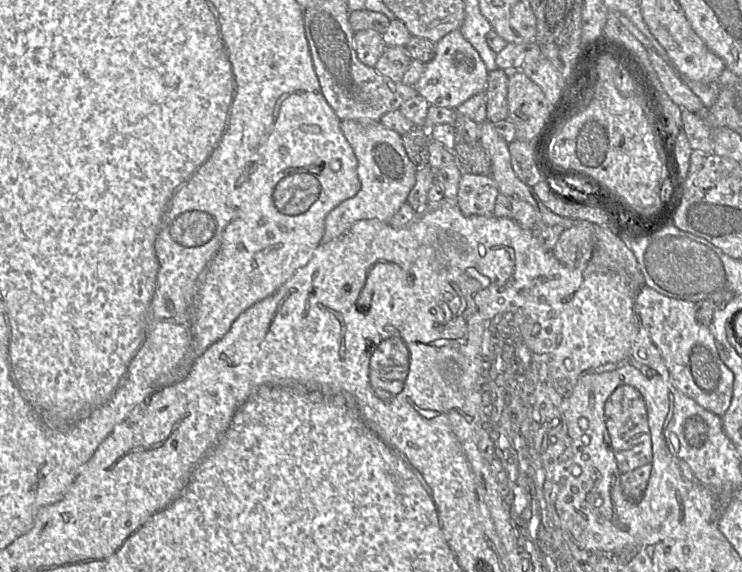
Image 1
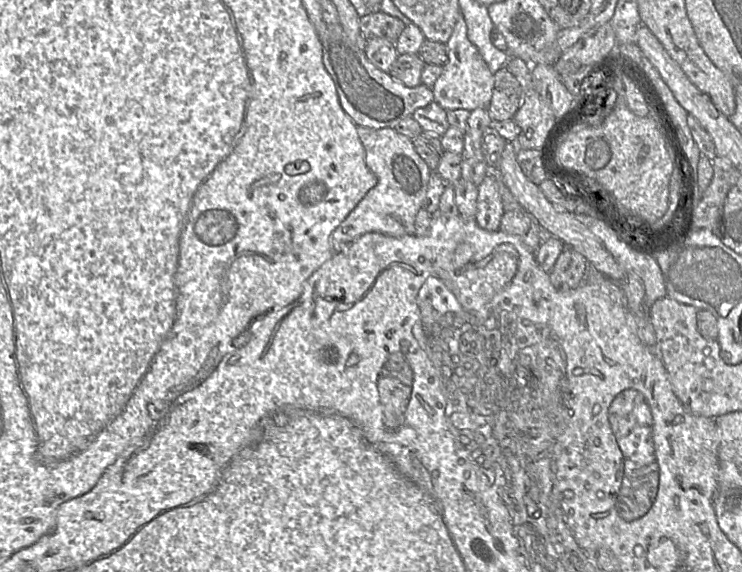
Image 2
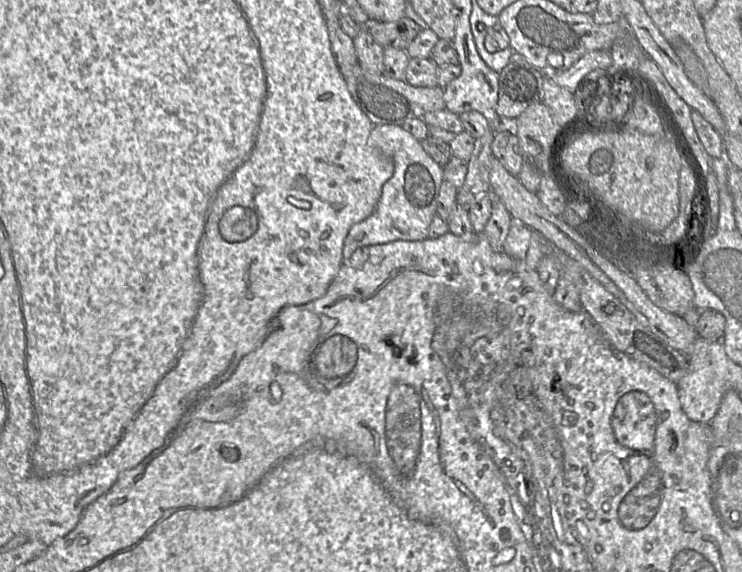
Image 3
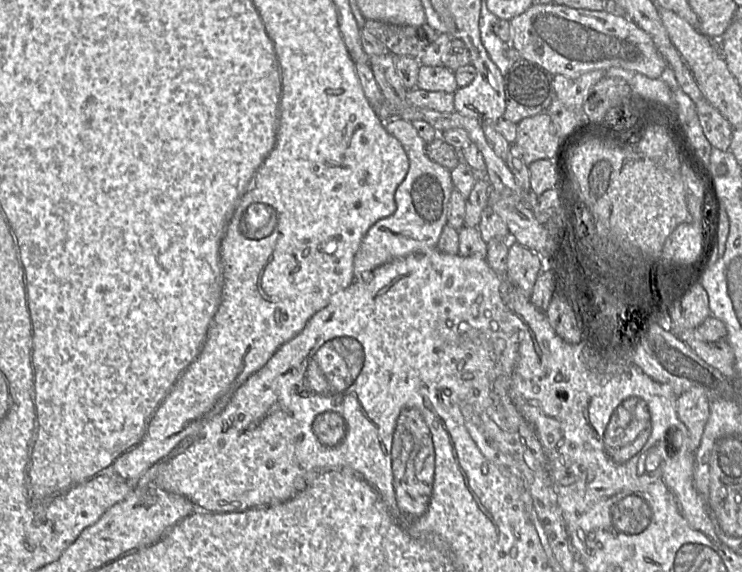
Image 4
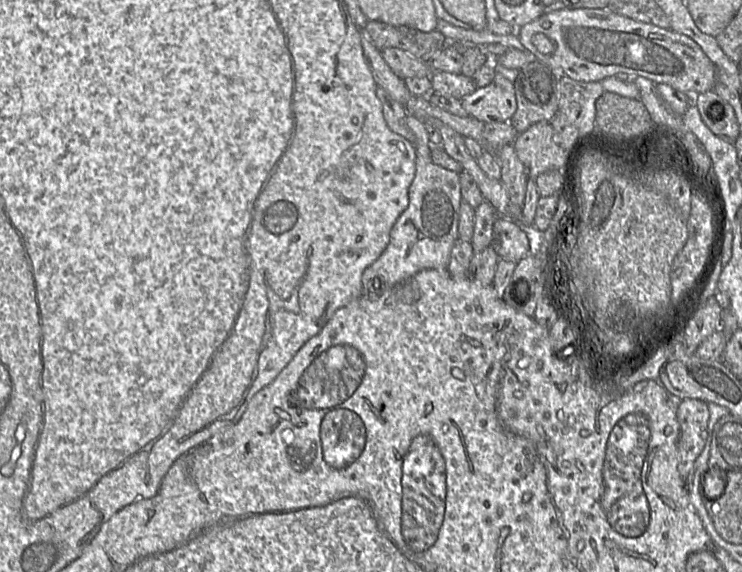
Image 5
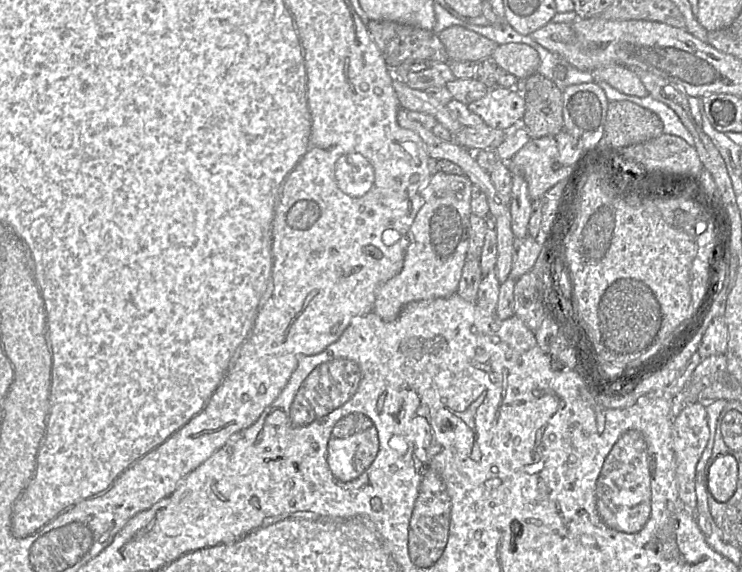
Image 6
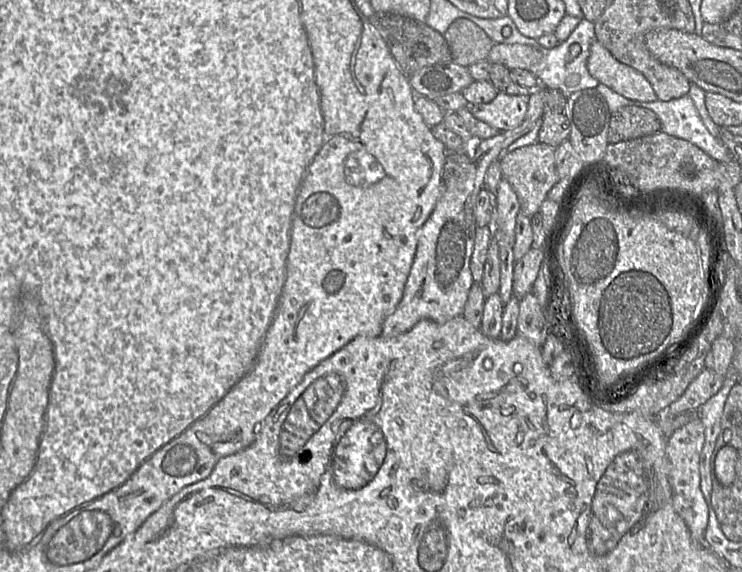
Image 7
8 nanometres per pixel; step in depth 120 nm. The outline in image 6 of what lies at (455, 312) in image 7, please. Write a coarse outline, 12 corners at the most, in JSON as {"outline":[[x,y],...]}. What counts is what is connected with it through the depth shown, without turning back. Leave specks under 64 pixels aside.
{"outline":[[434,170],[403,266],[372,311],[457,292],[470,243],[472,185]]}

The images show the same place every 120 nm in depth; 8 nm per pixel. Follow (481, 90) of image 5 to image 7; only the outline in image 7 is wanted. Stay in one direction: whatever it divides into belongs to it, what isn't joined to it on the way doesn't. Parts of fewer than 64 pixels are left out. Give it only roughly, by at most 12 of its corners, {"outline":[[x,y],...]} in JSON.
{"outline":[[499,92],[470,104],[472,115],[498,129],[518,127],[528,98]]}

